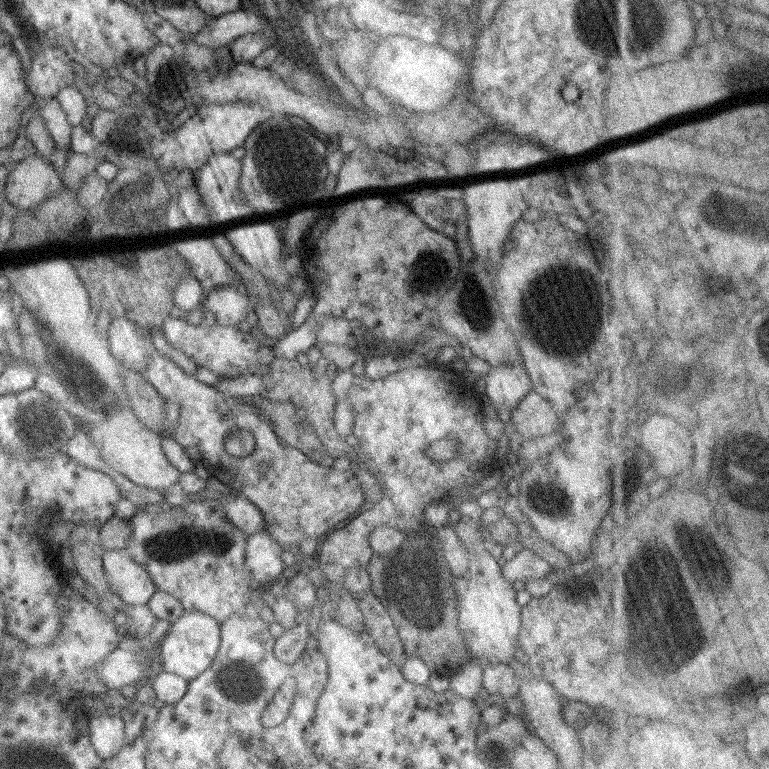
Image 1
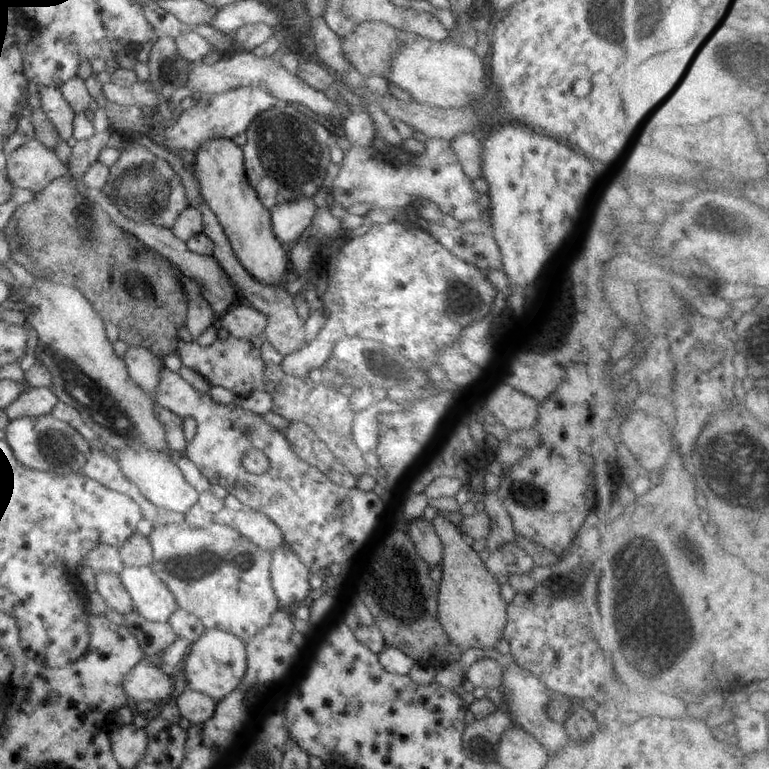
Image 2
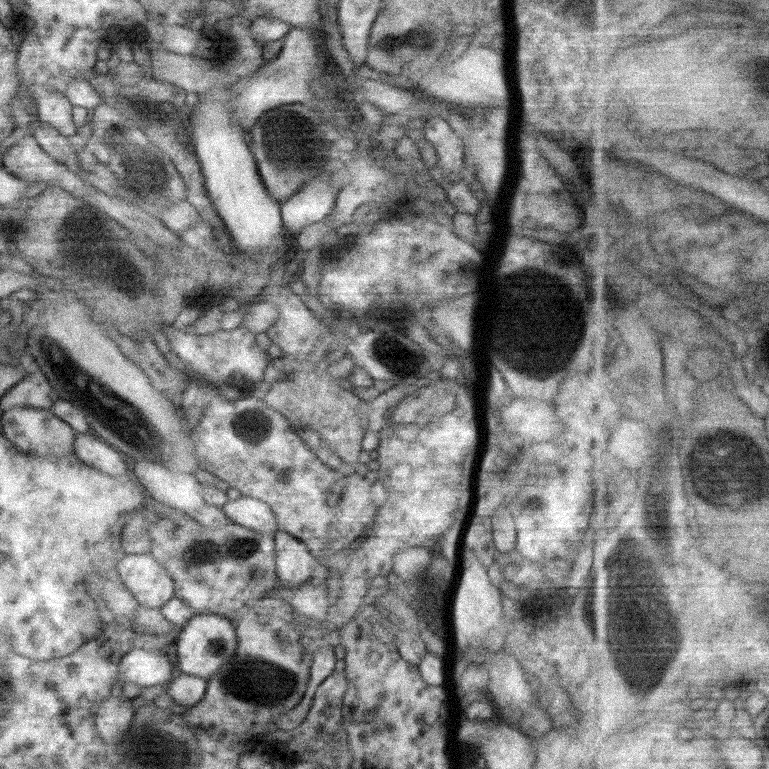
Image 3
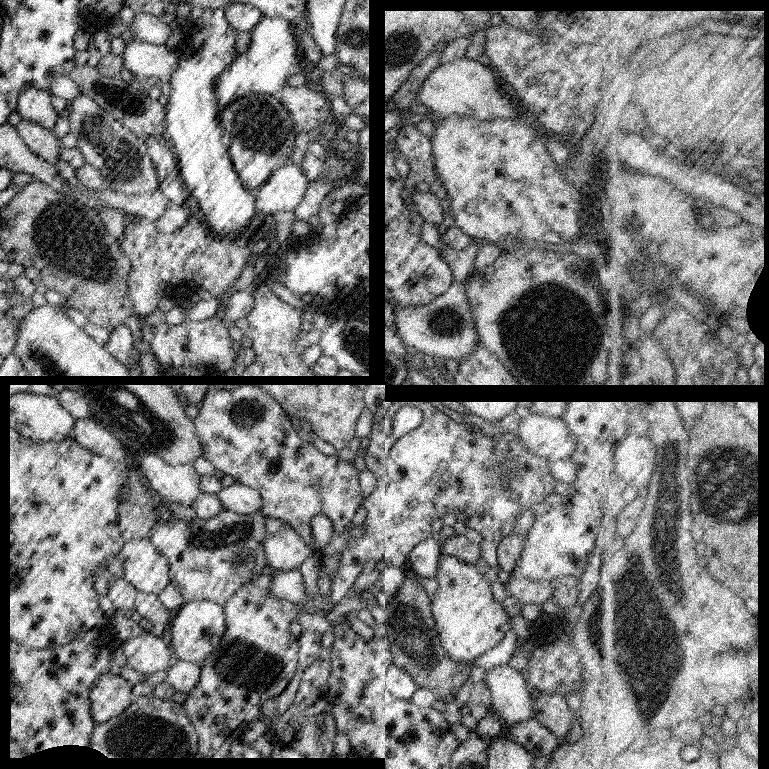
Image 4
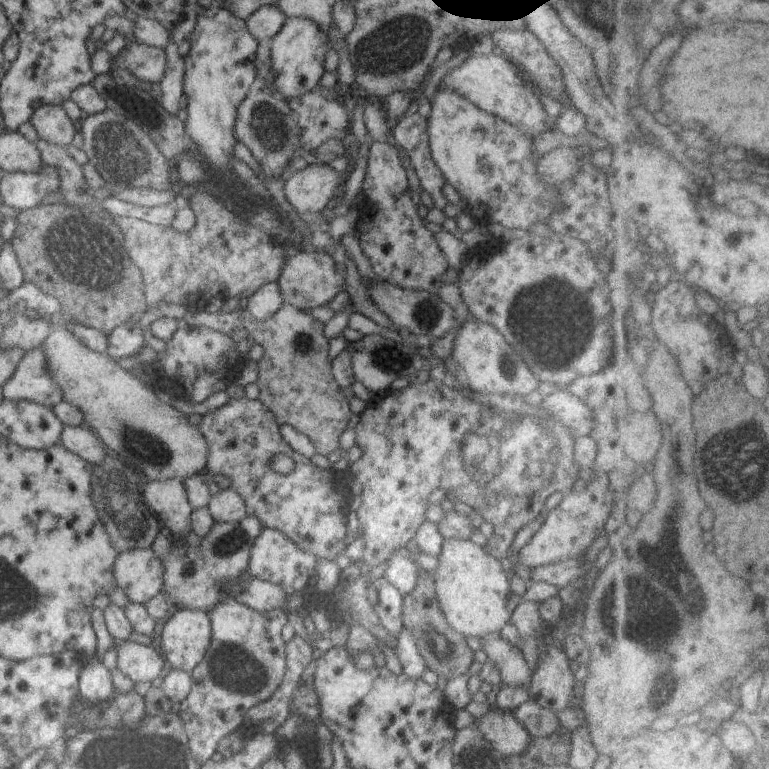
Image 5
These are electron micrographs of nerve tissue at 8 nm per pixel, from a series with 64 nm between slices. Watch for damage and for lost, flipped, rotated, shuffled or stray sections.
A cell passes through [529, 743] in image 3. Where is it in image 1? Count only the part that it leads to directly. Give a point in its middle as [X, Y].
[533, 759]

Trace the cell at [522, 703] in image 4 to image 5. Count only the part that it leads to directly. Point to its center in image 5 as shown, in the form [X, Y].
[515, 670]

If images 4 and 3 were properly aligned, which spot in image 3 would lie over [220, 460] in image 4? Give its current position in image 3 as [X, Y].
[226, 473]

